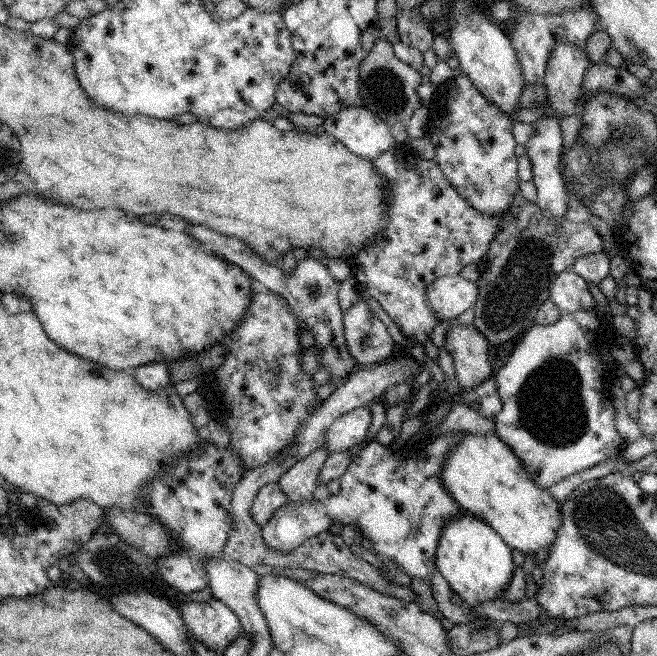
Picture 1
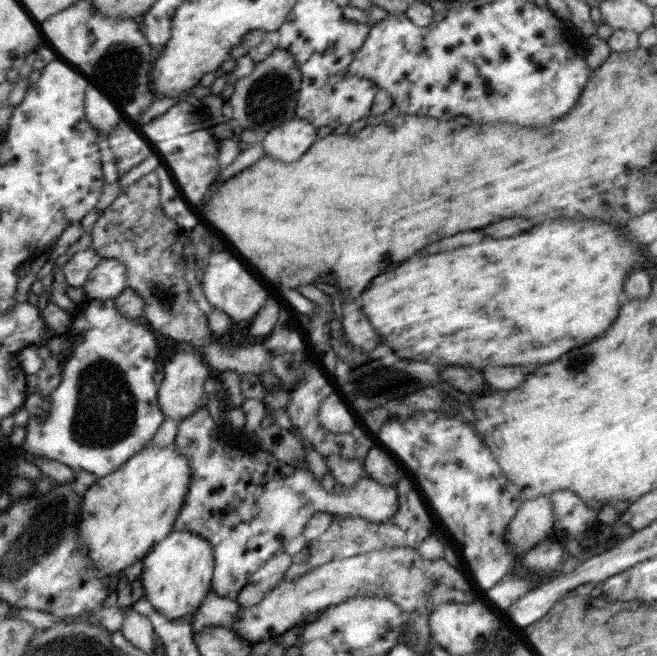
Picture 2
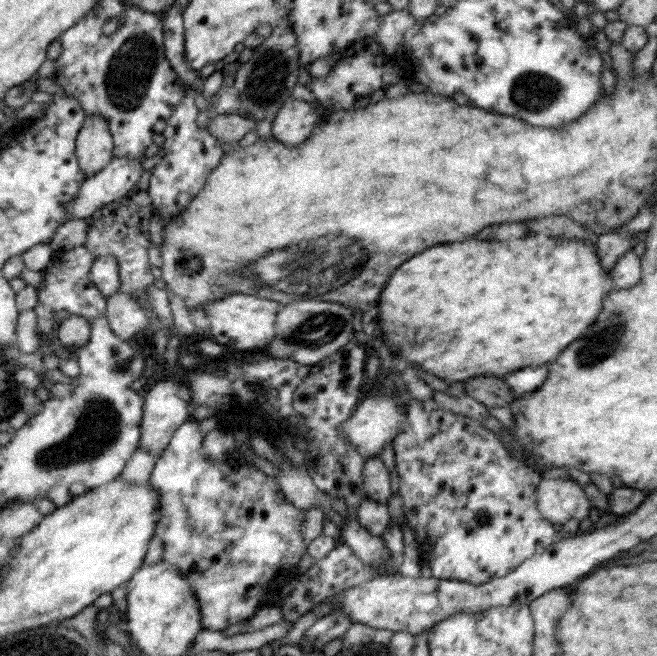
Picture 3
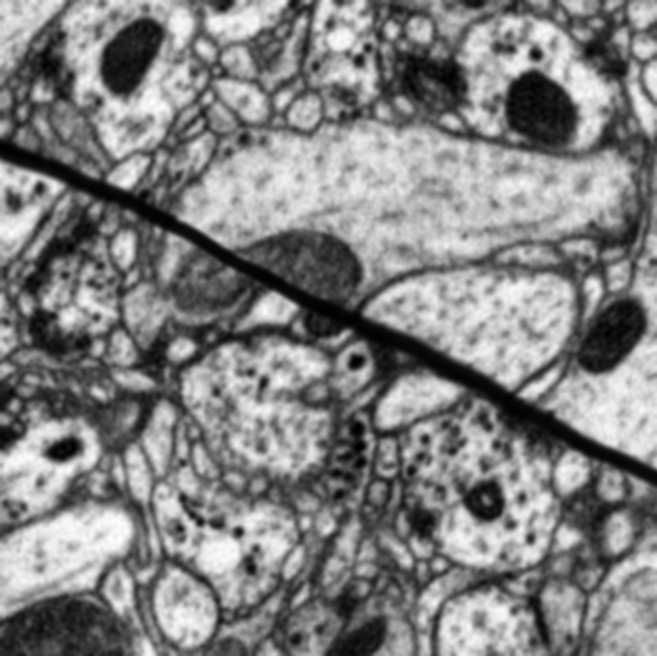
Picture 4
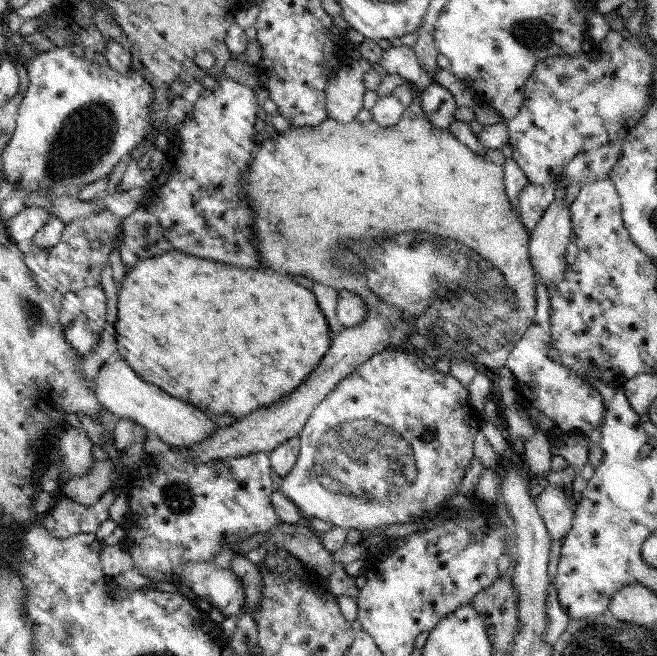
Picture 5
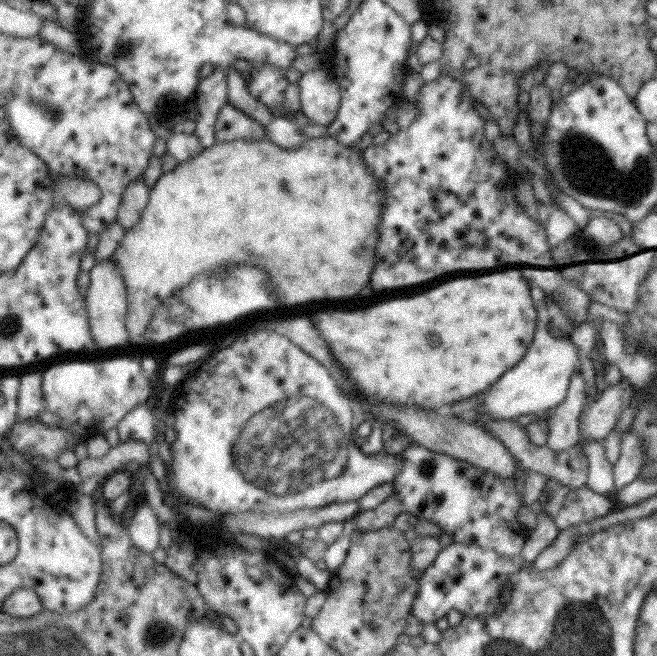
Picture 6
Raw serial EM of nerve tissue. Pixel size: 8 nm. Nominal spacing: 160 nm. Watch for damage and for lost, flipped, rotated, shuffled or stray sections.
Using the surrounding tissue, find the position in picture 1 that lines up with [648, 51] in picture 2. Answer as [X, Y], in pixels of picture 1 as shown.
[7, 47]

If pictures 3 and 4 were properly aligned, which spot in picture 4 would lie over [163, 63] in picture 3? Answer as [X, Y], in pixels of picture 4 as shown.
[165, 55]

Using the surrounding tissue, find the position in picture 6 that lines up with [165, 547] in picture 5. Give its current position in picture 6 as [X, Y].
[490, 539]

